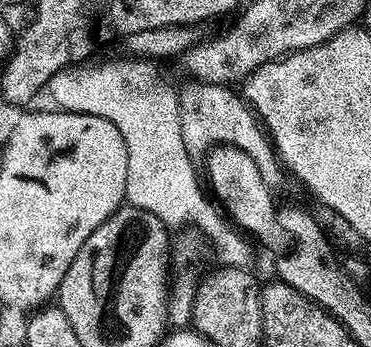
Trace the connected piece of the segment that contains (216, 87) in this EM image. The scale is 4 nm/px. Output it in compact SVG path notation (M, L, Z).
M195 82L191 88L180 93L181 129L183 142L189 155L201 158L206 155L207 146L229 144L238 147L249 157L249 164L266 180L266 185L277 184L281 180L283 165L264 127L259 123L252 107L240 95L233 93L232 87L224 84L203 84Z

